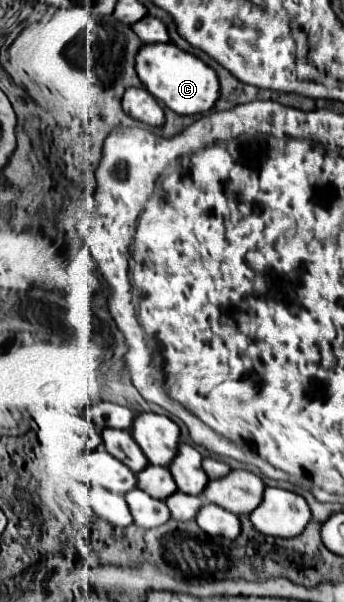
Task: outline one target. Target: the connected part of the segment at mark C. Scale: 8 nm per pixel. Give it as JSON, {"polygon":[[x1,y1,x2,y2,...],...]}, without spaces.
{"polygon":[[172,42,168,44,144,44,136,54,136,72,146,90,158,98,164,106,178,114,202,114,208,112,218,98,216,72,200,58,180,50]]}

